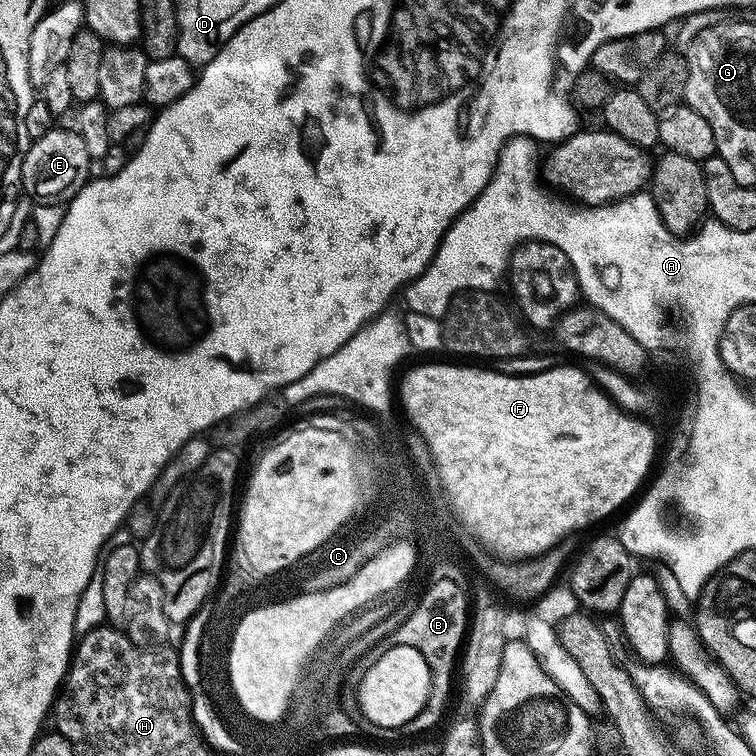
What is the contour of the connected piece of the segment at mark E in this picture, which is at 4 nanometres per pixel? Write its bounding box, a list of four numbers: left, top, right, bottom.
[20,128,90,205]

